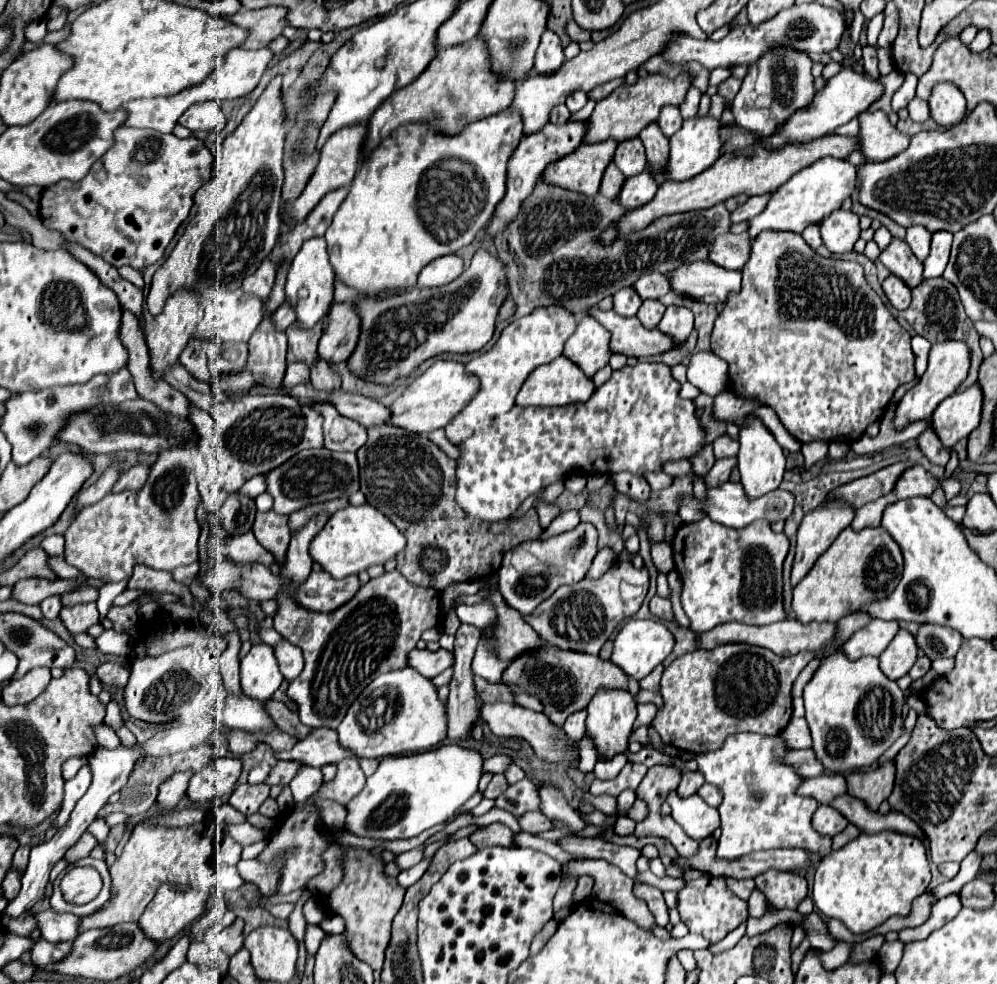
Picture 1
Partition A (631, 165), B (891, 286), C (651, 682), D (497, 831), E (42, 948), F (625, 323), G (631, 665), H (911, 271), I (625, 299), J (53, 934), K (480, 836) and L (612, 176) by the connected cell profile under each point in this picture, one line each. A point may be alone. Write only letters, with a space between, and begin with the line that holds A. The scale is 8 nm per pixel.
A
B
C
D K
E
F
G
H
I
J
L

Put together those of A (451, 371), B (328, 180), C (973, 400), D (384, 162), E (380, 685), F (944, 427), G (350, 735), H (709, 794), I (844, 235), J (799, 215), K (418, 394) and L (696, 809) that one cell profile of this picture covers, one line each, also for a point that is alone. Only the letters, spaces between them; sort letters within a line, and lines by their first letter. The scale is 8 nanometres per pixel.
A K
B
C F
D
E G
H
I
J
L

